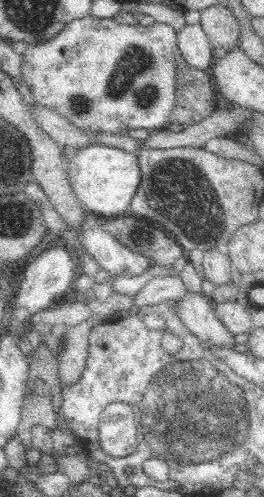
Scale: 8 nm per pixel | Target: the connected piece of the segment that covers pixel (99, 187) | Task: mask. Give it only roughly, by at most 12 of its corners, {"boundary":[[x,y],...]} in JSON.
{"boundary":[[105,144],[65,165],[98,222],[125,216],[141,184],[138,155]]}

